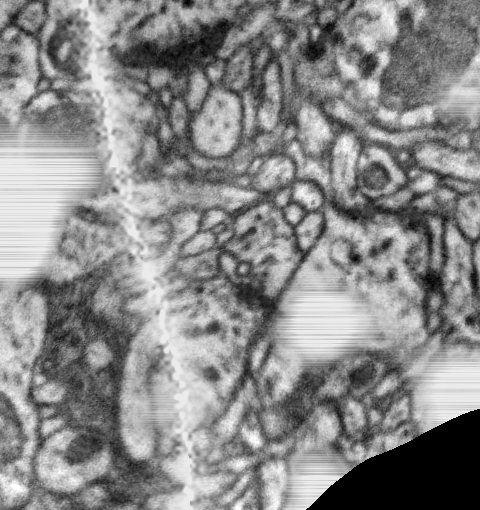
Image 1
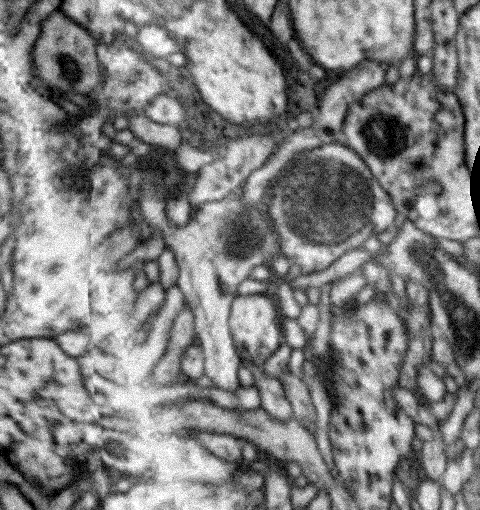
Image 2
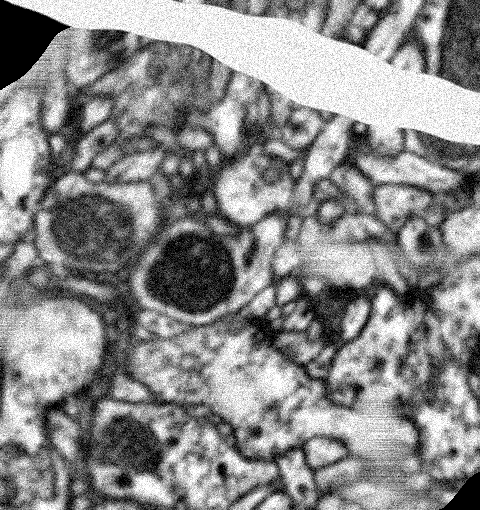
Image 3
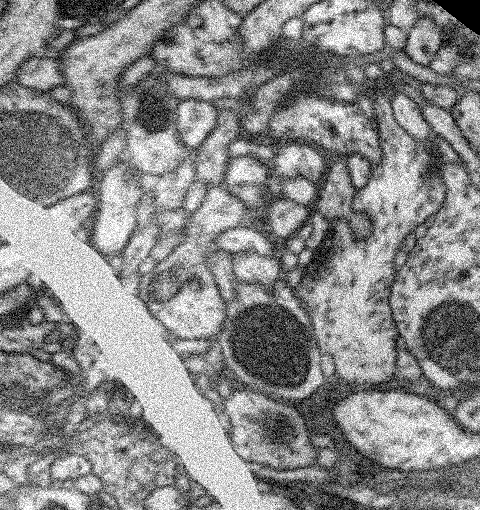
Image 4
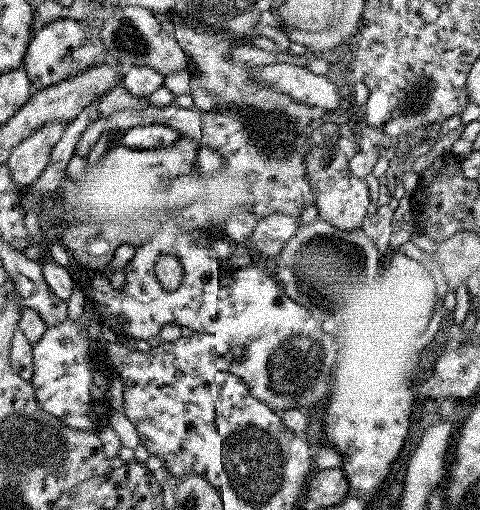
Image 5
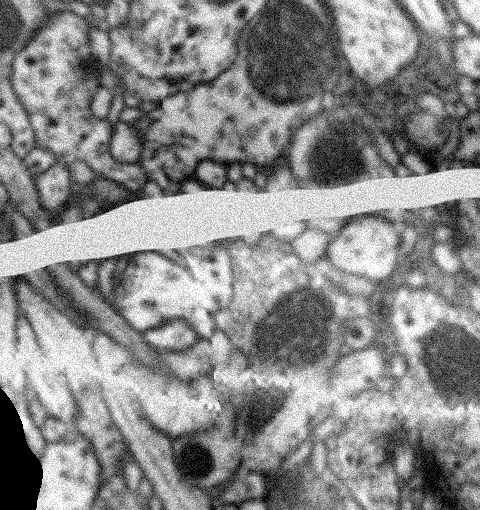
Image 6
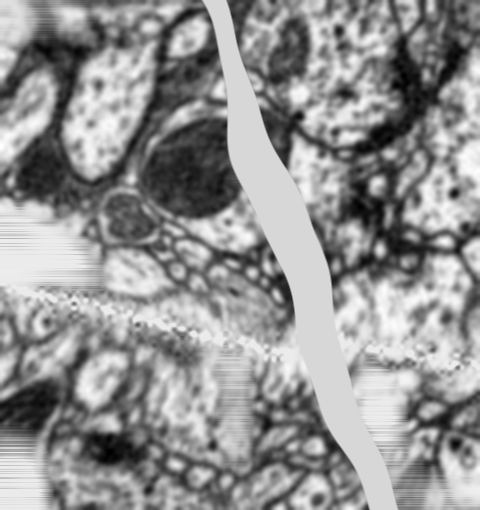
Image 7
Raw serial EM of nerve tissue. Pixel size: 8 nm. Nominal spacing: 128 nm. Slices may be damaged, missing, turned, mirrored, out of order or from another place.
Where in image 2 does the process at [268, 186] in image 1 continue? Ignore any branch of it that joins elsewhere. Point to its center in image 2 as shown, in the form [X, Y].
[167, 372]

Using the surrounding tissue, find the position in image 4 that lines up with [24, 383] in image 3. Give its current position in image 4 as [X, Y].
[457, 435]

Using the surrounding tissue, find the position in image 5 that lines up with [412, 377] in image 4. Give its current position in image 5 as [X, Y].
[298, 420]

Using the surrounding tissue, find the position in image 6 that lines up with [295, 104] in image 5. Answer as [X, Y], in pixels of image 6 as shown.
[321, 366]

